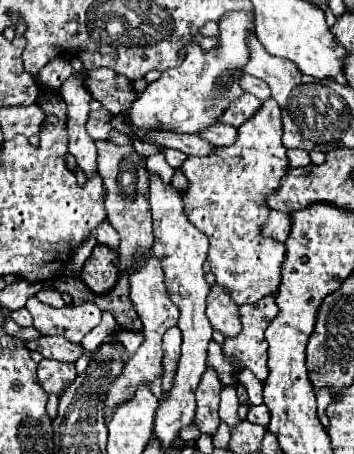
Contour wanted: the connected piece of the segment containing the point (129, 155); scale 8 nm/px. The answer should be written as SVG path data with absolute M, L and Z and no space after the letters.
M96 141L98 147L98 173L104 179L106 189L106 211L110 225L120 235L120 273L132 265L138 251L148 251L152 247L152 215L148 203L148 171L144 159L134 151L132 145L114 145L110 141Z

